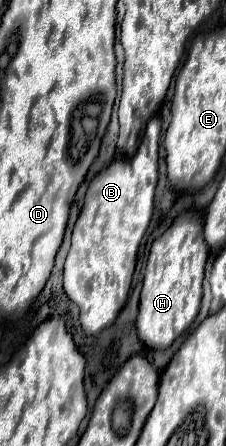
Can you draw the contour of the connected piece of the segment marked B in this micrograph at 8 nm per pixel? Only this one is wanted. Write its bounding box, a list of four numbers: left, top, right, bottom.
[63,115,161,335]

